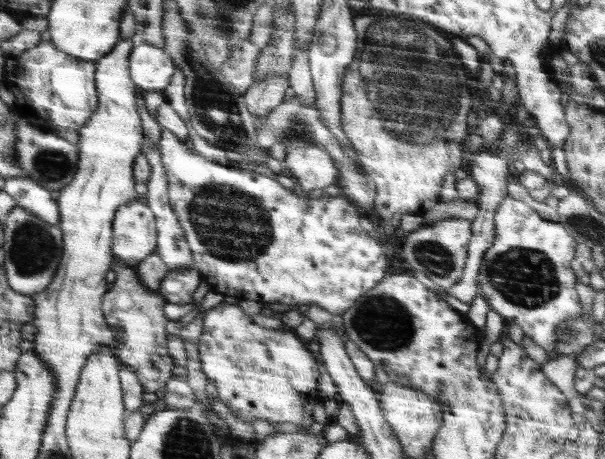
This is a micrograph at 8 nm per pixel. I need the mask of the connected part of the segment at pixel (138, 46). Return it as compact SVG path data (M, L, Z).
M138 40L131 50L131 79L144 92L166 89L176 70L174 59L162 47Z

